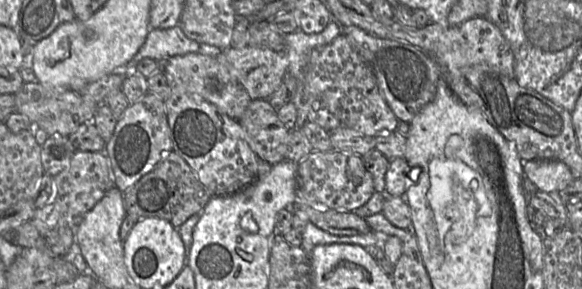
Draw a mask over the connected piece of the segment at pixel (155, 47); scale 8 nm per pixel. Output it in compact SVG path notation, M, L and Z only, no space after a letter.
M178 25L168 29L150 29L144 44L132 61L126 66L115 69L111 74L127 75L144 58L159 61L189 53L217 57L221 52L222 49L218 47L189 39Z

